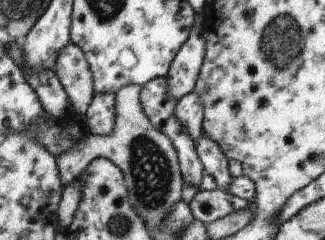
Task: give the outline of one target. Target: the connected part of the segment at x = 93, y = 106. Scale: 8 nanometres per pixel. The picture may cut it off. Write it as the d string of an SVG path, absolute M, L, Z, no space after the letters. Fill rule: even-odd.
M115 93L94 95L92 102L84 115L90 133L95 136L106 136L113 129L113 115L115 111Z

